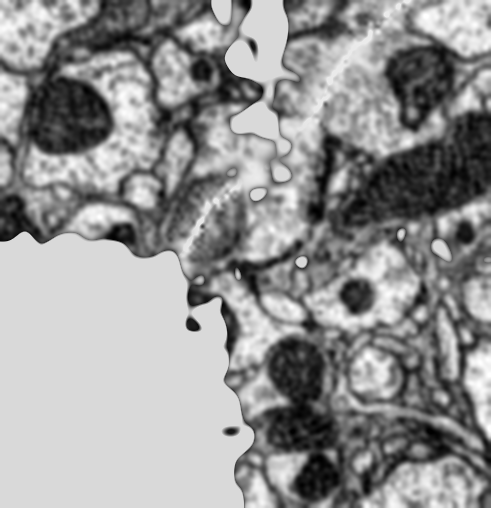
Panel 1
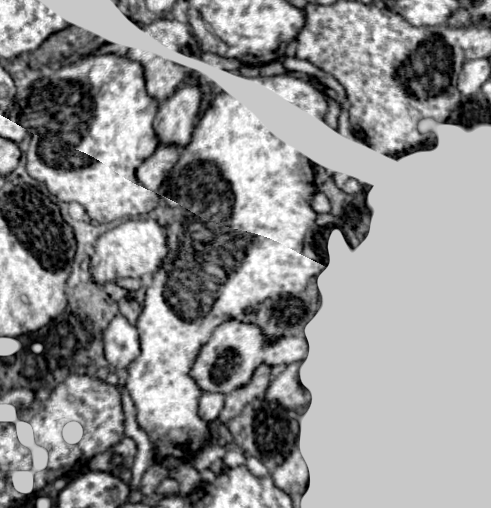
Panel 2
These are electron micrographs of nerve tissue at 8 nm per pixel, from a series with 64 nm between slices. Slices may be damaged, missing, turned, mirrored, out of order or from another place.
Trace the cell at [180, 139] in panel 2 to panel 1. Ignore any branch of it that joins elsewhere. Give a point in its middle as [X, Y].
[181, 147]

